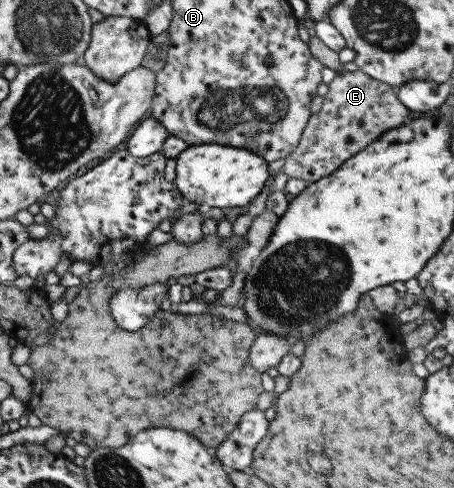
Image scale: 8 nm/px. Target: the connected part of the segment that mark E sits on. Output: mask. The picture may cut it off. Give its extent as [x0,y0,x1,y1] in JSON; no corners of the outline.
[280,69,409,183]

